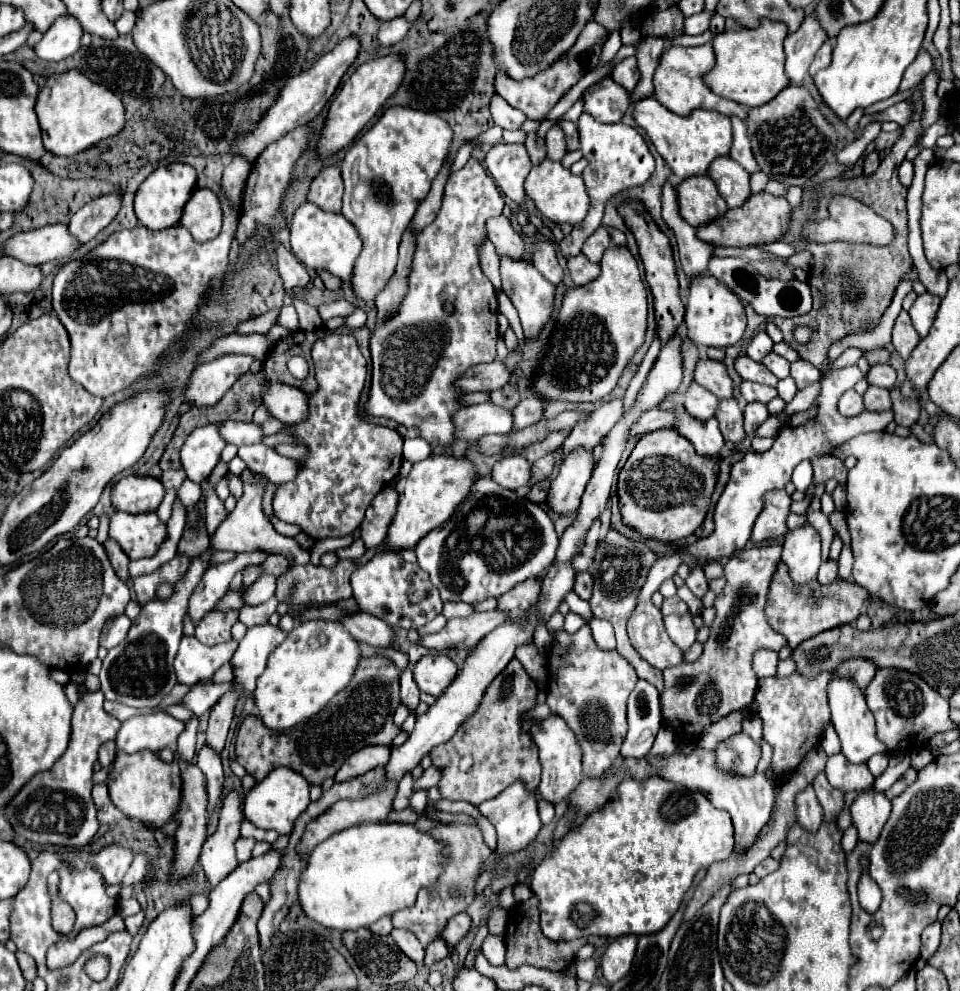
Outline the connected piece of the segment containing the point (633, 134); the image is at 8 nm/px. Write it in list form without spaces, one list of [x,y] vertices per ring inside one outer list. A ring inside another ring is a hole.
[[[585,112],[581,114],[577,126],[579,126],[579,140],[581,140],[583,158],[589,162],[587,168],[583,170],[583,180],[585,180],[587,192],[591,194],[593,204],[591,204],[591,214],[587,214],[587,218],[579,226],[575,226],[569,236],[563,238],[561,254],[565,256],[565,260],[581,254],[581,248],[583,248],[585,240],[601,226],[603,208],[605,208],[605,202],[611,196],[621,192],[623,188],[631,188],[631,186],[639,186],[639,184],[647,182],[647,178],[655,170],[655,160],[653,160],[653,156],[647,148],[647,142],[643,140],[643,136],[635,128],[625,126],[621,122],[601,124]]]

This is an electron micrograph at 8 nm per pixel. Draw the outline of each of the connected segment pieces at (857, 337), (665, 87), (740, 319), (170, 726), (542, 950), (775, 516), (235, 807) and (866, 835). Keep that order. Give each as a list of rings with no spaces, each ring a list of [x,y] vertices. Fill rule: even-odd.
[[[910,280],[902,281],[899,284],[889,308],[881,317],[875,330],[852,334],[832,344],[828,352],[829,361],[836,360],[849,347],[869,351],[889,344],[895,320],[902,310],[903,299],[912,290],[912,285],[913,281]]]
[[[703,44],[703,46],[667,46],[659,58],[659,66],[655,70],[653,76],[653,84],[655,84],[655,98],[669,108],[671,112],[683,114],[687,116],[691,110],[695,108],[705,108],[705,110],[717,110],[721,114],[735,114],[739,118],[747,116],[747,108],[741,104],[735,104],[733,100],[721,98],[717,94],[713,94],[701,80],[701,76],[705,72],[711,70],[711,66],[715,64],[715,54],[711,44]]]
[[[713,276],[697,278],[689,286],[689,300],[685,308],[685,324],[687,324],[687,336],[695,346],[705,348],[727,348],[731,344],[737,344],[745,332],[745,308],[735,294],[729,294],[723,284],[715,282]]]
[[[167,712],[139,714],[121,724],[121,730],[115,738],[117,750],[137,752],[149,748],[153,752],[159,752],[163,748],[175,748],[175,742],[183,728],[185,722],[173,718]]]
[[[533,896],[527,902],[521,904],[513,904],[511,912],[509,912],[509,924],[507,924],[507,934],[505,934],[505,946],[507,946],[507,968],[519,968],[519,966],[535,966],[535,968],[545,968],[545,970],[553,970],[553,972],[563,972],[575,958],[575,952],[583,946],[583,944],[593,944],[595,948],[607,944],[605,938],[601,936],[591,936],[591,938],[579,938],[579,940],[571,940],[571,942],[553,942],[549,938],[543,936],[541,926],[539,926],[539,900]]]
[[[773,490],[765,498],[765,508],[759,514],[755,526],[753,526],[753,542],[765,542],[773,538],[781,538],[789,532],[787,528],[787,516],[789,516],[789,504],[791,498],[785,490]]]
[[[231,792],[221,802],[217,832],[207,836],[199,854],[207,886],[215,888],[227,874],[239,864],[235,858],[235,840],[239,838],[239,826],[243,822],[243,800],[239,792]]]
[[[869,790],[867,794],[859,794],[851,808],[851,824],[857,828],[859,842],[873,844],[879,840],[879,834],[889,818],[891,802],[885,798],[885,794],[877,794]]]

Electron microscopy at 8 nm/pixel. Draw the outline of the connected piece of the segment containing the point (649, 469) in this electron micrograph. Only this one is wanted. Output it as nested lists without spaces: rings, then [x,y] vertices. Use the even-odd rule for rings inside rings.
[[[675,428],[645,434],[619,472],[617,496],[623,524],[643,538],[661,542],[675,542],[693,534],[701,526],[711,502],[717,480],[713,468],[715,462],[699,456]]]

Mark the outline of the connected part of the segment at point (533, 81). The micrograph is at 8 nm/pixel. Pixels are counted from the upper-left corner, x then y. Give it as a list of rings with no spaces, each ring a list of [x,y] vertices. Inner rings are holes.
[[[583,56],[577,58],[577,60],[559,60],[555,62],[555,66],[549,66],[547,70],[535,74],[535,78],[525,78],[523,82],[515,82],[511,80],[507,74],[501,74],[497,72],[495,76],[495,88],[497,88],[497,94],[501,98],[505,98],[513,108],[521,110],[523,114],[527,114],[527,118],[531,120],[543,120],[545,114],[561,100],[561,96],[579,82],[579,78],[583,76]]]

